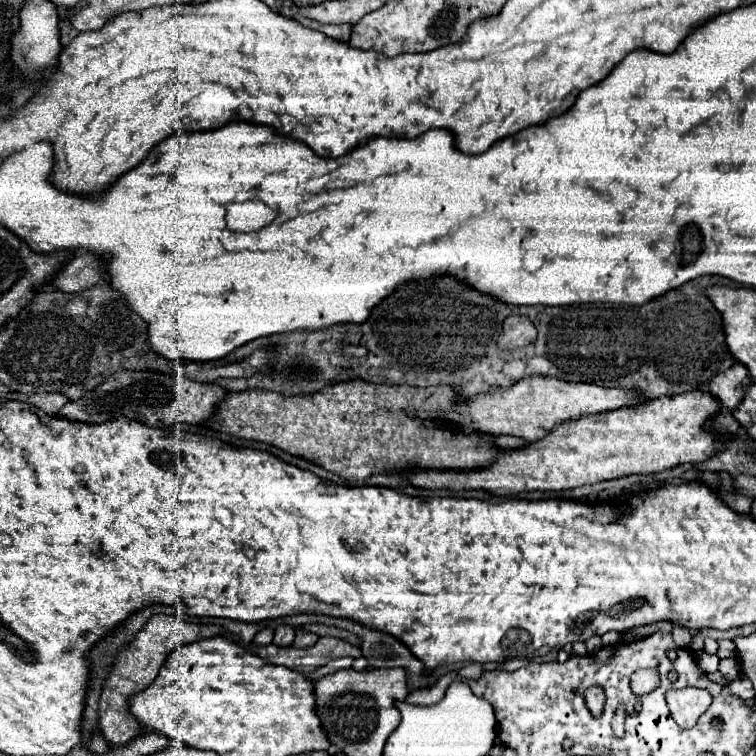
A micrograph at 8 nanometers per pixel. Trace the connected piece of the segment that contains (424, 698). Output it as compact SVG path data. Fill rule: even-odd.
M447 674L447 676L443 676L435 686L423 688L423 690L415 690L415 692L411 692L405 700L407 700L409 704L437 704L437 702L443 698L447 686L449 686L453 680L455 680L455 674Z

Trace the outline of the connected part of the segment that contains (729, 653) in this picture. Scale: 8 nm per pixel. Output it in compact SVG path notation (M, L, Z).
M718 640L718 653L717 656L722 658L735 657L736 656L736 647L732 640Z

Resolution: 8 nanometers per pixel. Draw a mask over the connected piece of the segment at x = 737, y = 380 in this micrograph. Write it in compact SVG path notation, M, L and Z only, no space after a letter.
M735 362L729 370L719 372L713 380L705 382L699 390L711 392L711 396L717 396L717 400L725 408L735 410L735 406L739 404L739 398L743 398L743 390L747 388L747 384L751 384L749 370L743 368L739 362Z

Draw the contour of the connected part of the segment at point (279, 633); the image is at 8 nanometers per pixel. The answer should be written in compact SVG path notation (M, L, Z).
M281 624L281 626L275 630L273 644L275 644L275 646L291 646L291 644L293 644L293 638L295 638L295 630L293 630L291 626Z

